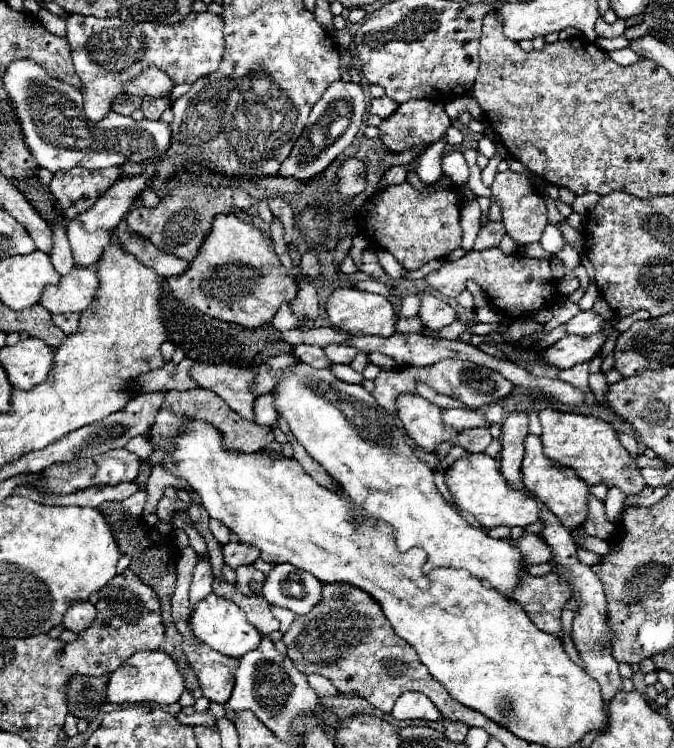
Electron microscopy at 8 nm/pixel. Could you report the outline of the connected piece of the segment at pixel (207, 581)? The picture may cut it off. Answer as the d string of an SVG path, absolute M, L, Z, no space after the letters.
M198 557L198 563L194 567L194 577L192 577L192 587L190 587L190 605L194 607L200 599L212 593L212 565L206 557Z

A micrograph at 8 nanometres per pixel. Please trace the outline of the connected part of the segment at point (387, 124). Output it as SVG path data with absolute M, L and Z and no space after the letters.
M412 99L394 111L394 115L382 119L378 125L380 129L380 141L390 149L392 153L404 153L418 147L430 147L438 139L442 139L450 127L450 119L444 111L444 105L440 101L428 101L428 99Z

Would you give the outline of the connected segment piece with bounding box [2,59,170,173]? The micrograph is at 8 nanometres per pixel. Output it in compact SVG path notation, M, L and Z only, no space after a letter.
M14 59L2 77L10 109L18 117L24 143L40 167L56 173L72 167L106 169L124 163L142 163L170 147L170 125L162 121L134 121L110 111L102 121L90 123L84 115L82 93L74 85L50 77L32 59Z

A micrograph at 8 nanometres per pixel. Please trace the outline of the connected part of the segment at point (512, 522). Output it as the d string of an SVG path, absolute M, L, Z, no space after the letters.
M472 453L452 463L446 471L446 485L454 495L458 509L474 515L484 529L494 529L500 525L528 527L530 523L536 523L540 519L540 507L534 501L534 497L510 487L506 479L502 479L496 461L486 453Z

